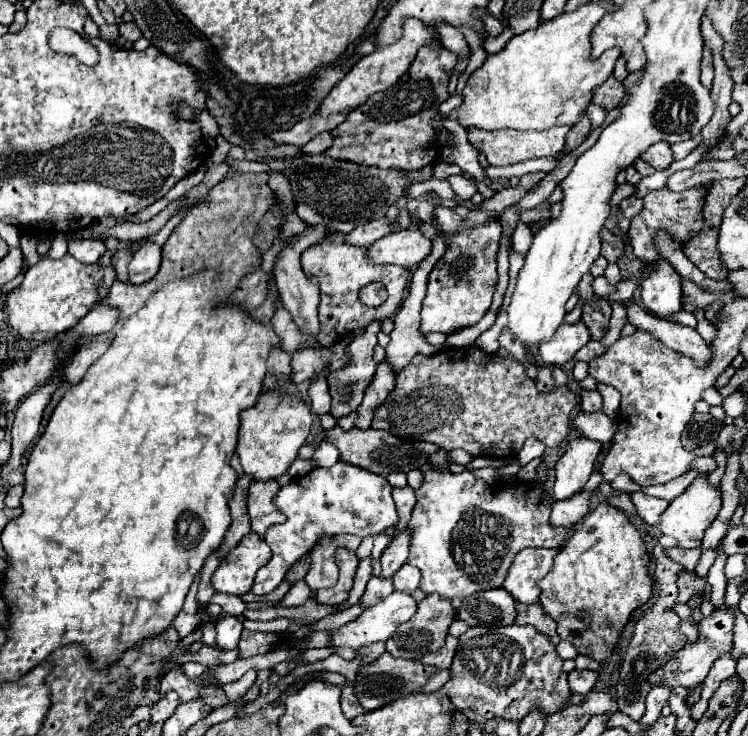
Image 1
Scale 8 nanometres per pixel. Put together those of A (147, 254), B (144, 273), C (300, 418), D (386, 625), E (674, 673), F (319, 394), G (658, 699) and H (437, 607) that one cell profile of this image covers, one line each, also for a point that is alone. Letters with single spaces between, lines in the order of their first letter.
A B
C
D
E
F
G
H

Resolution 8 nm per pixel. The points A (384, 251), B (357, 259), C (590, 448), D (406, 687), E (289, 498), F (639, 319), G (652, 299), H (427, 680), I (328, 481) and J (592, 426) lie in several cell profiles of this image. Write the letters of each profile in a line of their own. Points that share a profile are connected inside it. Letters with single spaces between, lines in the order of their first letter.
A
B
C
D H
E I
F
G
J

